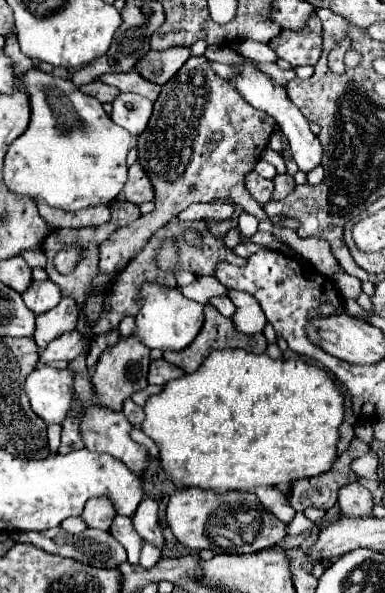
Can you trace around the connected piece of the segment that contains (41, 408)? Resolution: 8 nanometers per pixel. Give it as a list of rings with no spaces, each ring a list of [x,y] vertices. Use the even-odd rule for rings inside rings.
[[[51,365],[37,367],[25,381],[25,391],[33,411],[49,425],[63,425],[73,407],[73,379],[71,369],[55,369]]]

